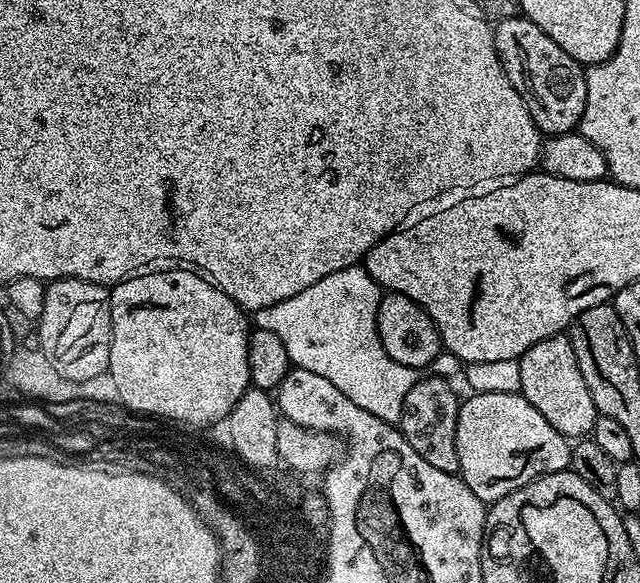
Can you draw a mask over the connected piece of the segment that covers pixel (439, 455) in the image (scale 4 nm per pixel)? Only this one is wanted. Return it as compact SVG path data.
M419 377L412 388L408 388L408 396L404 396L404 408L400 429L402 435L432 464L432 468L440 468L440 472L458 474L460 456L456 456L456 420L460 394L457 394L442 378Z

